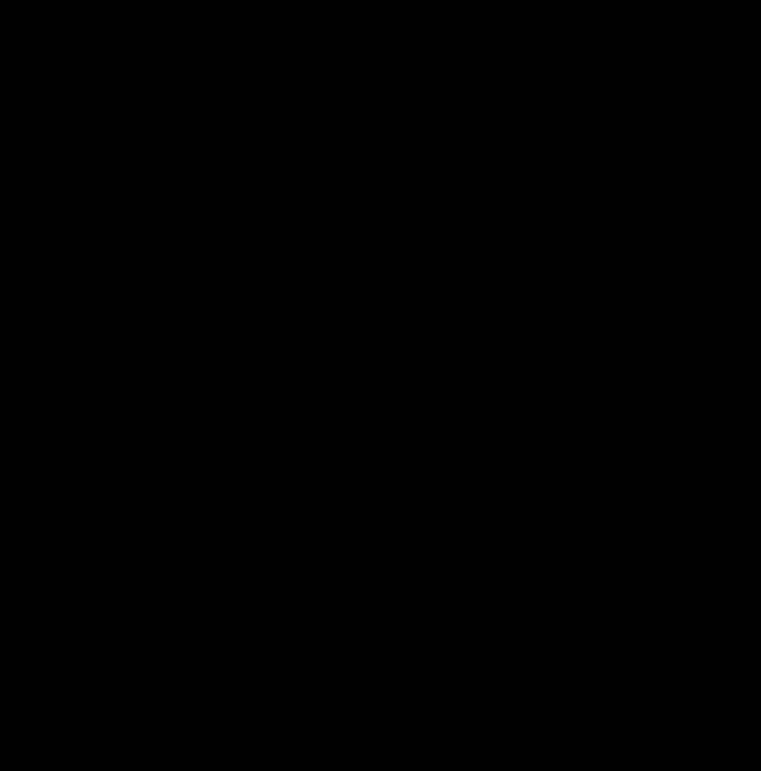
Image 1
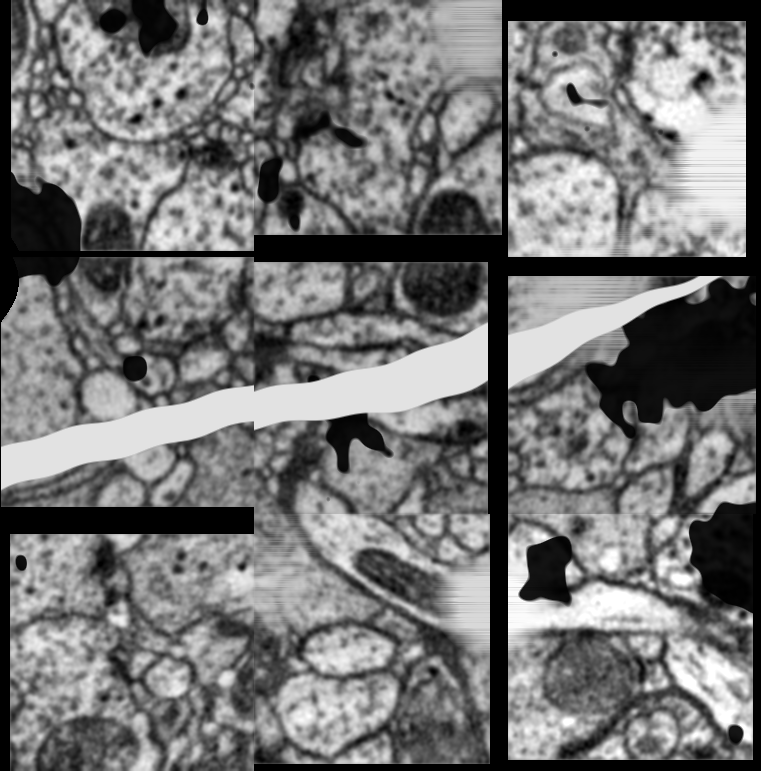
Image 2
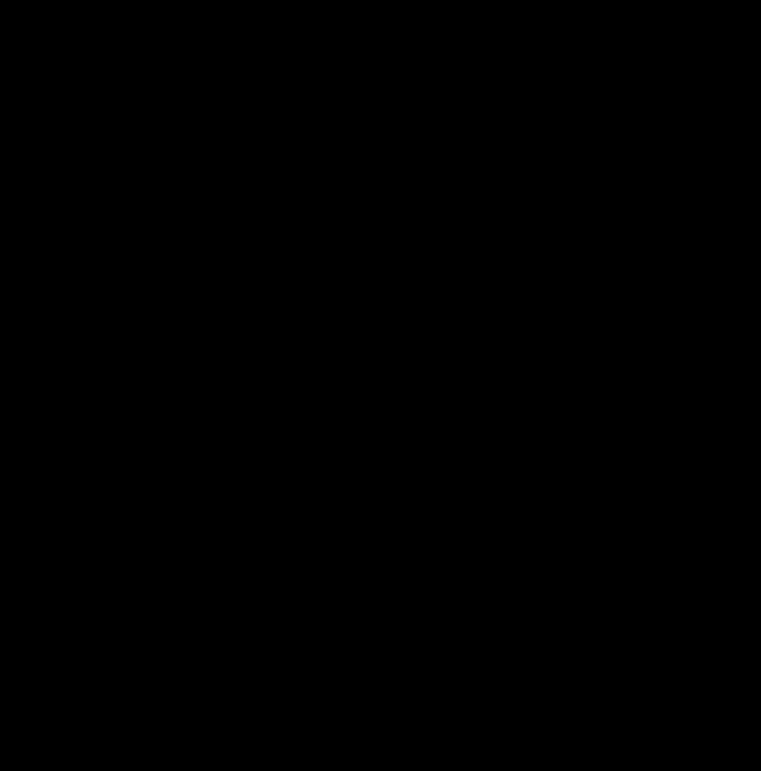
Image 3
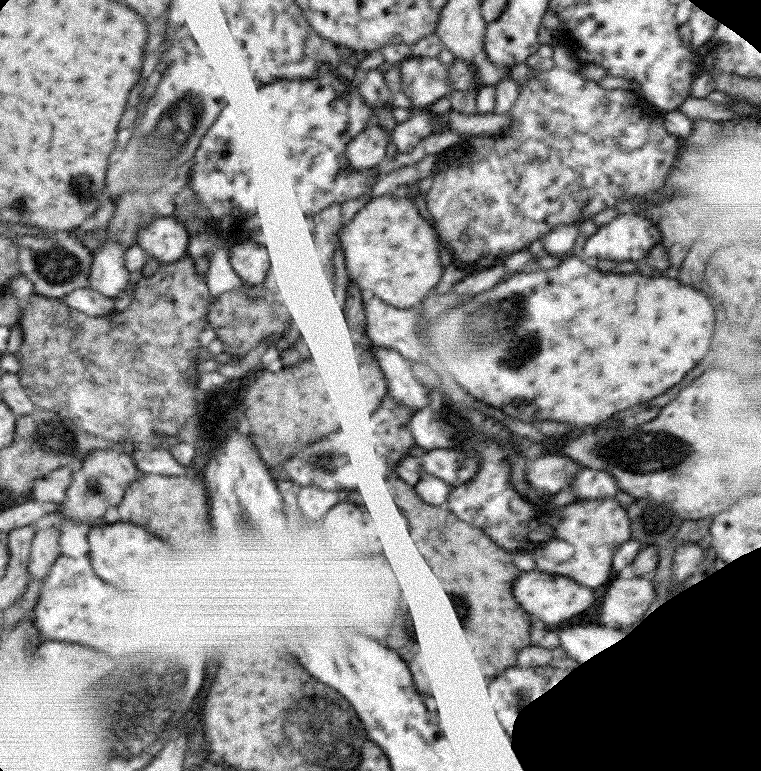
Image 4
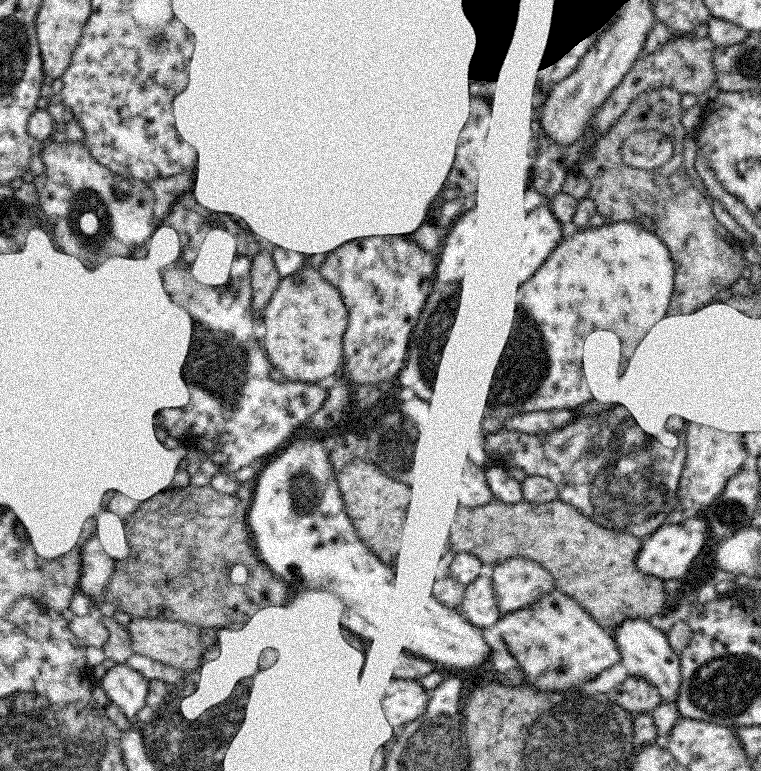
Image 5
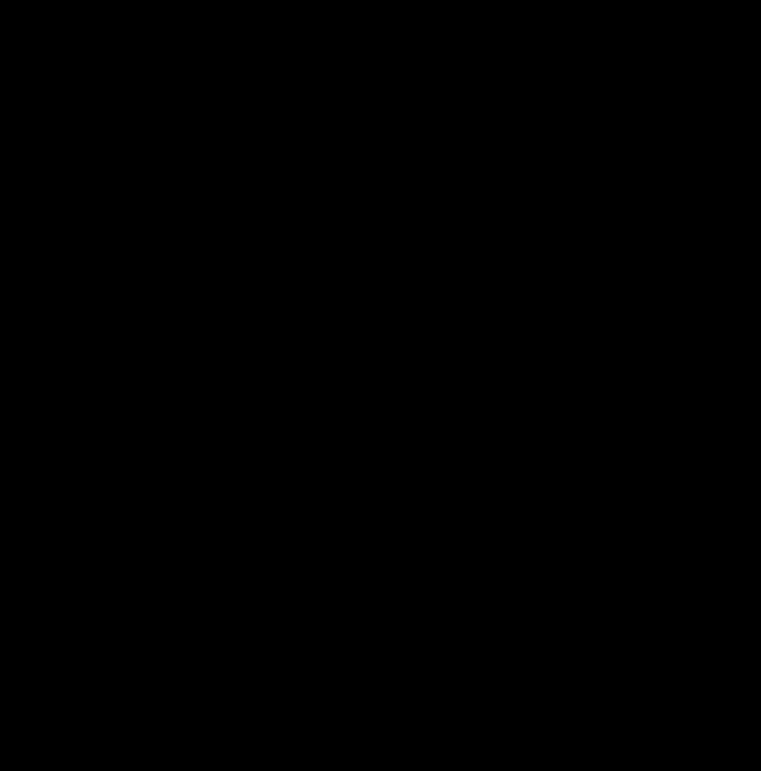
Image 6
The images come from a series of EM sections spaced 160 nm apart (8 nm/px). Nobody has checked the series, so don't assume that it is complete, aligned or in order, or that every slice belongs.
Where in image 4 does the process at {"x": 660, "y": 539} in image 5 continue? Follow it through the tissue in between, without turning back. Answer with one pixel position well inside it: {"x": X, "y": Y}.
{"x": 552, "y": 599}

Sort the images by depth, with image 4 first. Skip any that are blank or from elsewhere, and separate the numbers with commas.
4, 2, 5

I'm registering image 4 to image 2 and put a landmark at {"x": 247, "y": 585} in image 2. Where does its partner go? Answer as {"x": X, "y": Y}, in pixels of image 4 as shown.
{"x": 107, "y": 411}

